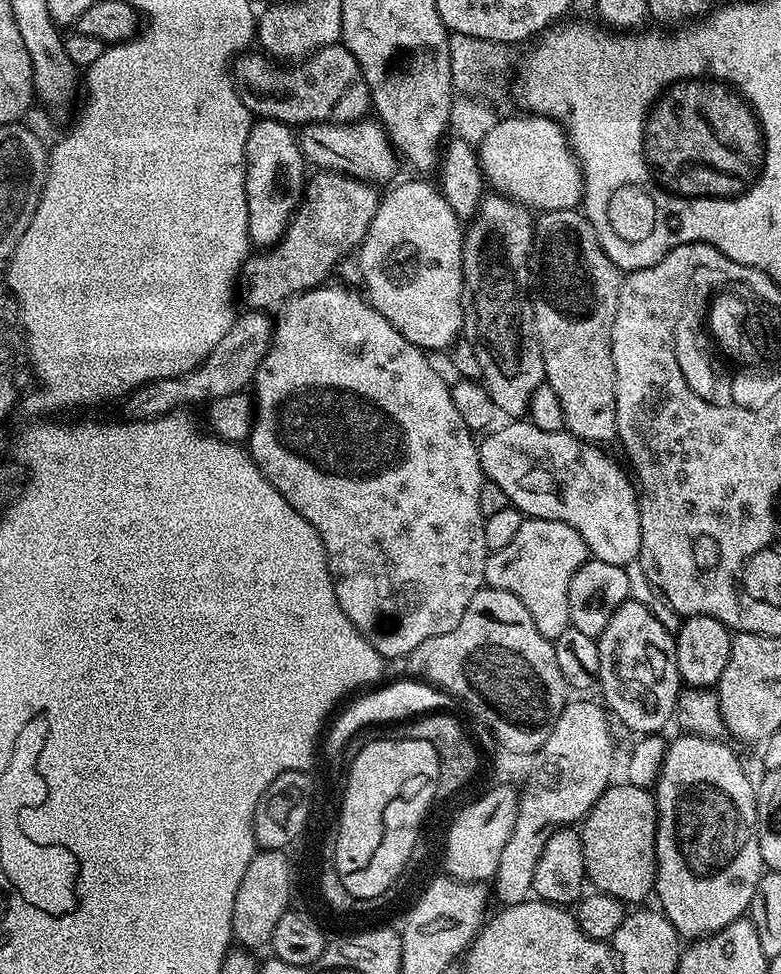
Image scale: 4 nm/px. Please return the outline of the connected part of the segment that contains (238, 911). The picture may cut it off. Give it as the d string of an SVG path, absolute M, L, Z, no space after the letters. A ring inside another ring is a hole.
M260 850L246 866L242 882L238 882L238 895L234 897L234 918L232 934L237 945L248 950L257 950L269 943L274 934L274 926L282 919L282 914L290 911L292 900L292 868L288 865L289 853L284 850Z

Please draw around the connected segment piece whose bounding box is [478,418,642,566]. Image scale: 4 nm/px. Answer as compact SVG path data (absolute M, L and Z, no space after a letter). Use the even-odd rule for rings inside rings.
M527 418L504 423L508 424L489 431L478 447L480 469L491 483L506 490L509 505L533 520L546 518L574 526L595 559L621 566L639 561L640 497L633 477L620 469L619 462L607 456L603 447L579 440L567 430L538 430Z

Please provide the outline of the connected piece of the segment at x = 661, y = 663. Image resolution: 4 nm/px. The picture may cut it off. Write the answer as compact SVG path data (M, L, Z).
M629 598L629 599L625 600L623 606L620 607L619 610L617 612L615 612L615 614L612 615L612 617L610 618L610 622L606 626L606 630L602 630L602 634L596 640L596 645L598 646L598 666L600 667L600 678L598 681L598 688L599 688L599 691L601 691L601 690L604 691L604 700L605 701L603 700L603 703L606 705L606 708L607 708L606 703L608 703L609 710L612 711L613 714L616 715L617 718L620 719L621 722L624 723L625 726L629 728L630 731L636 732L635 734L660 734L660 733L663 733L665 731L663 728L667 726L668 719L670 719L671 716L675 714L675 712L678 712L678 701L681 699L681 696L682 696L682 681L680 679L680 671L678 670L678 662L676 661L676 638L675 638L675 635L673 635L673 633L671 633L671 632L668 632L666 630L666 626L662 626L662 622L658 622L658 618L654 618L654 614L650 614L650 610L646 606L642 606L636 600Z

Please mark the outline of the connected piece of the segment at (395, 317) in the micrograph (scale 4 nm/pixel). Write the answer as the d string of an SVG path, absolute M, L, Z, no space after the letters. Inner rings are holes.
M416 179L420 180L408 180L397 188L389 187L389 192L381 195L378 210L358 249L360 276L364 279L363 291L368 303L387 318L406 342L425 350L448 350L461 339L464 331L464 228L439 187L435 183L427 184L424 181L427 179Z

